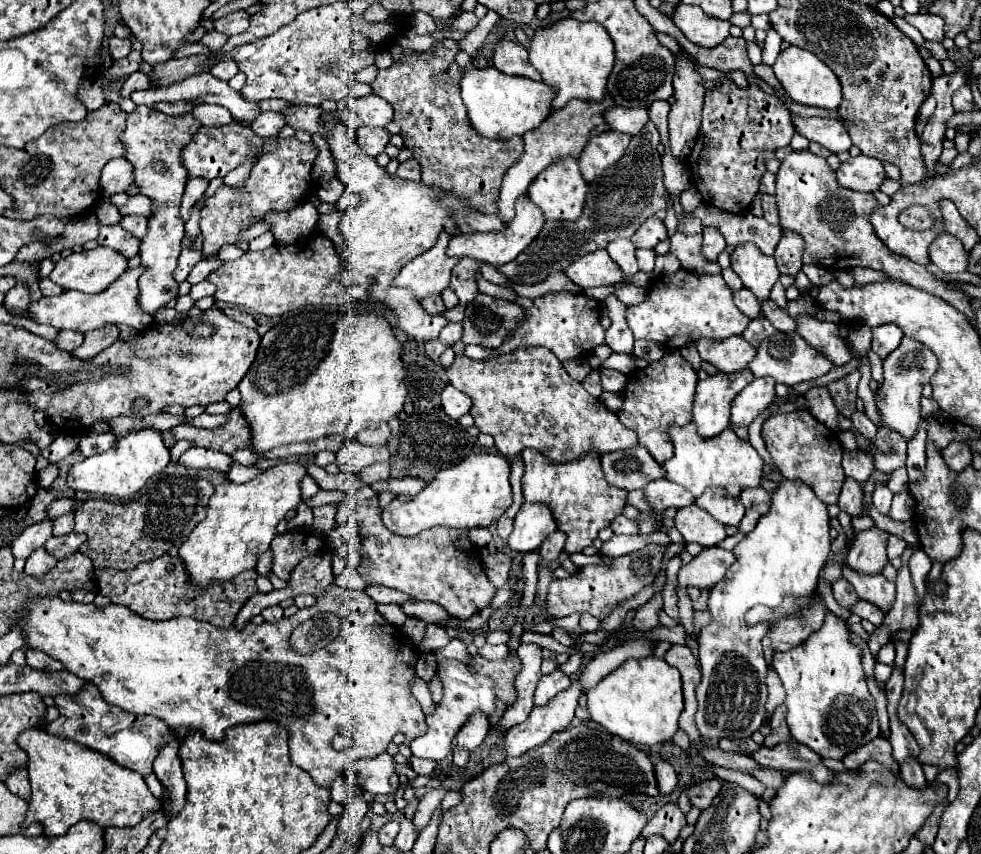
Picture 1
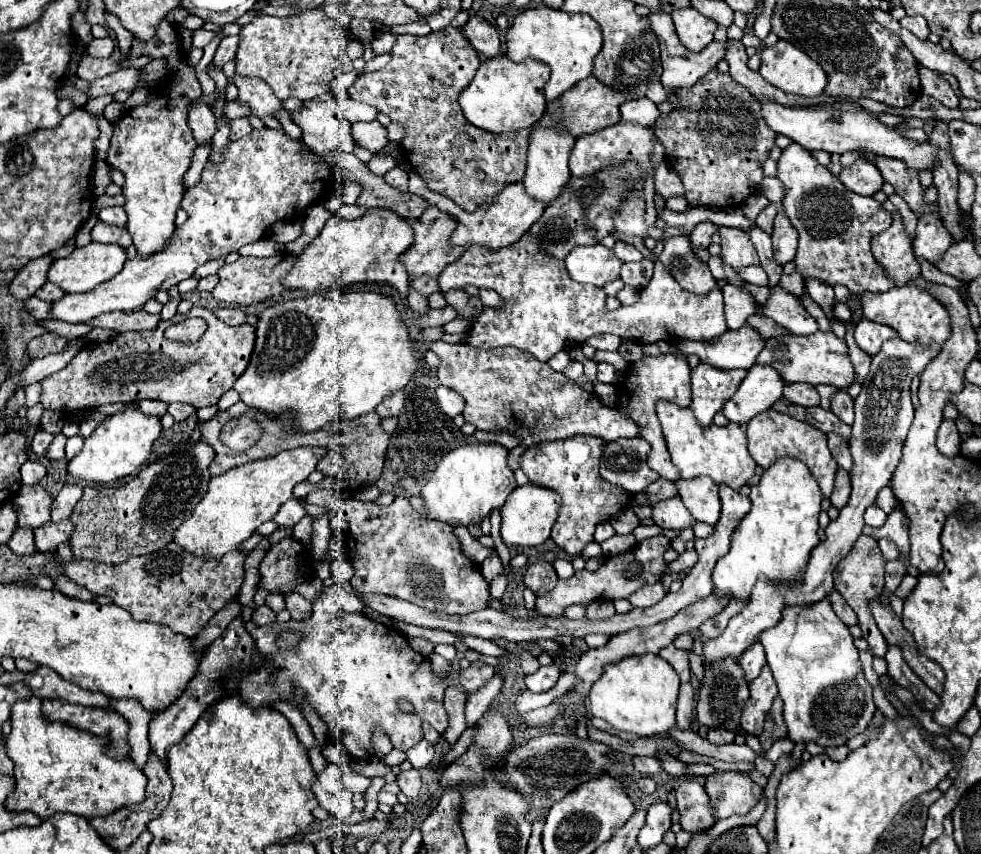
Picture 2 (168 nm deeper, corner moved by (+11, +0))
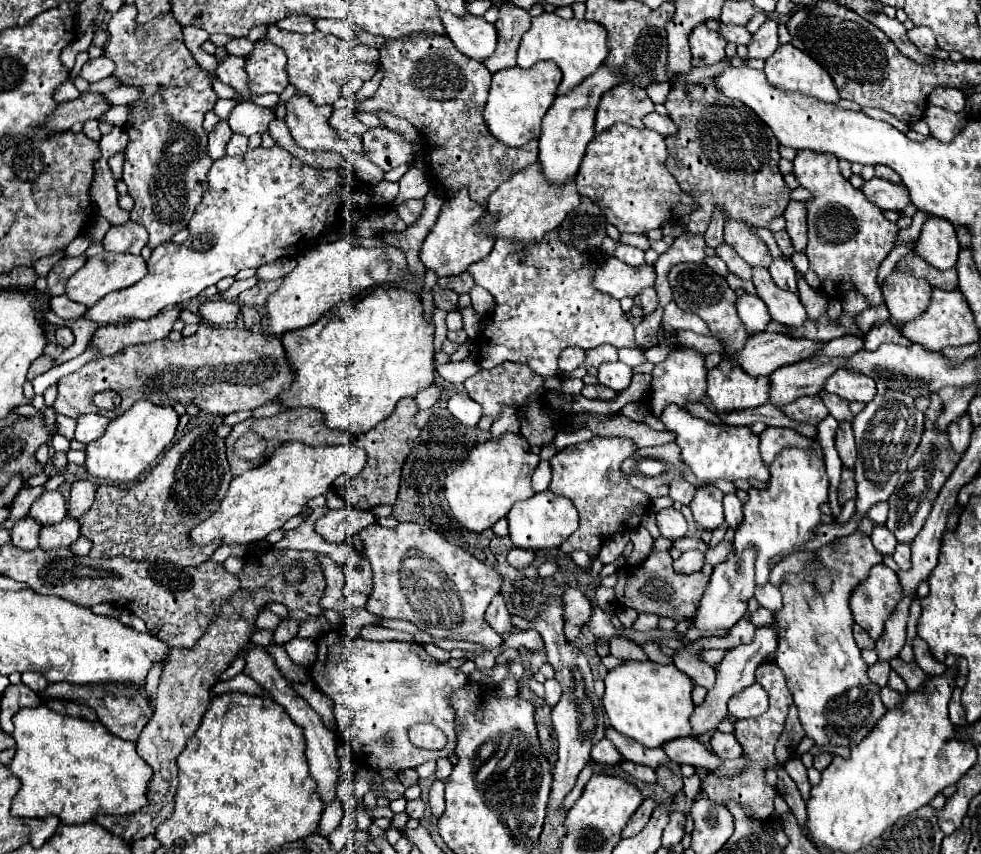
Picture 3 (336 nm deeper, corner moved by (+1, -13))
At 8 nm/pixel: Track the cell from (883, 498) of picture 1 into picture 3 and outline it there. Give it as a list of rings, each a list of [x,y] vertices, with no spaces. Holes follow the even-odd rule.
[[[876,524],[874,532],[872,532],[872,542],[874,542],[874,548],[882,554],[882,556],[892,556],[894,554],[894,546],[896,546],[896,540],[894,540],[894,534],[884,526],[884,524]]]

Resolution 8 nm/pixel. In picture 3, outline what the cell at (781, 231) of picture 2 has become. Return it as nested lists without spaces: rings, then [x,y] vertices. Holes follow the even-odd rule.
[[[792,200],[784,212],[786,232],[790,234],[796,252],[806,250],[806,202]]]

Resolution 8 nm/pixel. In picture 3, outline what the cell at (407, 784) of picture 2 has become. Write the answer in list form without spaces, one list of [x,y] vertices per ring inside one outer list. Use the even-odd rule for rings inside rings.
[[[410,800],[408,802],[408,806],[406,806],[406,812],[408,812],[408,816],[410,818],[414,818],[414,820],[422,820],[422,816],[424,816],[424,802],[422,800]]]

